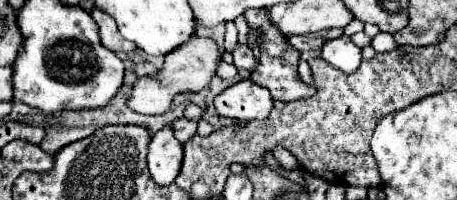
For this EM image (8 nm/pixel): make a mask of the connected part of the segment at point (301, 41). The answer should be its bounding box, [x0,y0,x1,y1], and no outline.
[289,28,343,52]

